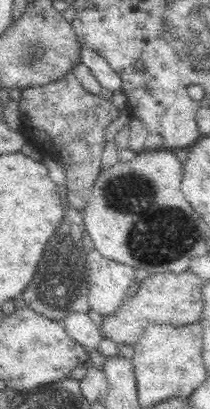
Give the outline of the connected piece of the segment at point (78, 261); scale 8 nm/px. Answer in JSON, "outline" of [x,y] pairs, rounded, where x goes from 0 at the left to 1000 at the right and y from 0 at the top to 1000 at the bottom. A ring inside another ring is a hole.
{"outline":[[[319,511],[290,553],[262,565],[262,575],[233,589],[195,628],[167,675],[105,716],[114,741],[129,748],[224,770],[248,785],[281,785],[314,768],[424,758],[410,716],[429,660],[410,650],[410,616],[395,604],[405,570],[400,538],[376,523],[376,513]]]}

